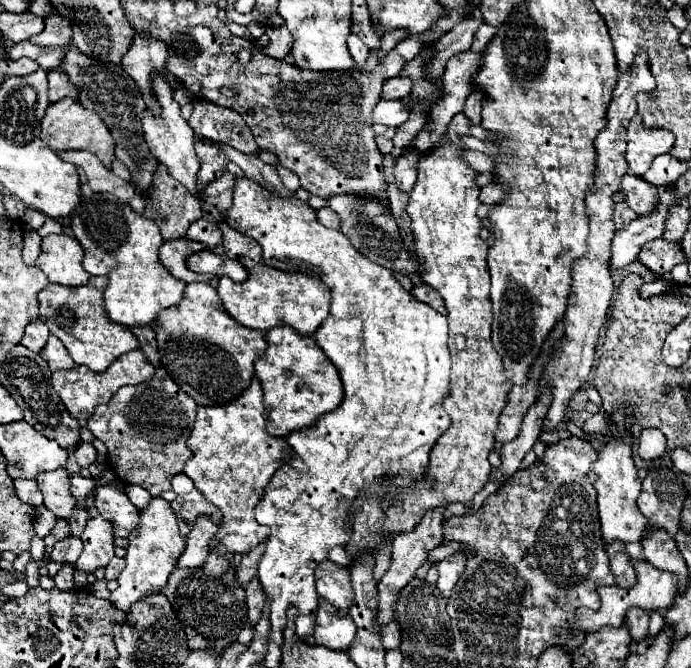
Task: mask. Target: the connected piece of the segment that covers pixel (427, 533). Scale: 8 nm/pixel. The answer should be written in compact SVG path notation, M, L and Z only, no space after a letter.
M437 507L435 511L427 511L427 515L423 515L423 523L419 523L419 527L415 527L415 531L403 531L403 535L395 535L395 539L393 539L391 567L389 567L389 571L383 575L383 579L377 585L377 589L379 589L379 601L377 601L375 625L379 629L385 627L387 623L391 623L395 619L393 605L399 599L401 589L411 581L411 577L415 575L415 571L423 565L423 561L427 557L427 551L435 549L443 541L443 513L445 513L445 507Z

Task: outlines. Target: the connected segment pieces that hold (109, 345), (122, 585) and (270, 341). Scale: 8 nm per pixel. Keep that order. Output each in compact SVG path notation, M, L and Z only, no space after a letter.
M91 277L89 283L83 287L65 287L59 283L49 283L39 293L39 315L43 323L55 337L63 341L65 349L77 365L85 365L97 373L105 371L119 355L131 349L139 349L139 341L127 327L115 325L107 319L103 307L105 287L107 277Z
M153 497L149 507L141 511L139 527L129 535L129 547L125 555L127 565L117 579L119 587L111 593L111 603L115 607L131 607L131 603L151 593L159 593L167 585L167 579L171 571L175 569L177 559L183 553L183 547L185 547L185 541L179 535L177 517L171 505L161 497Z
M275 327L275 331L265 333L265 339L267 339L267 351L263 357L259 357L255 361L255 377L261 381L261 387L263 387L265 425L267 425L269 435L285 437L292 431L313 425L313 421L319 415L329 413L335 407L339 407L339 403L343 399L343 385L341 385L339 373L337 373L335 365L327 359L327 355L319 349L319 345L315 343L313 337L295 335L295 331L291 331L289 327Z

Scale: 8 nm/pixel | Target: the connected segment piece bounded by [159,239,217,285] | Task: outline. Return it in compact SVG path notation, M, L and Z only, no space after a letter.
M175 239L175 241L169 241L169 243L163 243L161 249L159 249L159 259L163 263L163 267L169 269L169 273L185 283L193 283L193 281L205 281L205 283L211 283L215 285L217 283L217 277L211 277L211 275L199 275L199 273L193 273L191 269L187 269L187 259L197 253L197 251L203 251L205 245L203 243L195 243L195 241L189 241L189 239Z

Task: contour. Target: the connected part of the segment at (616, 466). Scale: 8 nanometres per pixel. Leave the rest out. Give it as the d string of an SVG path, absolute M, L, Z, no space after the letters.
M627 435L625 439L609 441L601 449L599 459L591 465L591 469L599 475L599 479L595 481L595 489L597 489L603 543L611 545L615 541L623 541L623 543L641 541L643 533L647 533L647 521L637 507L637 497L641 495L641 479L631 459L631 437Z

